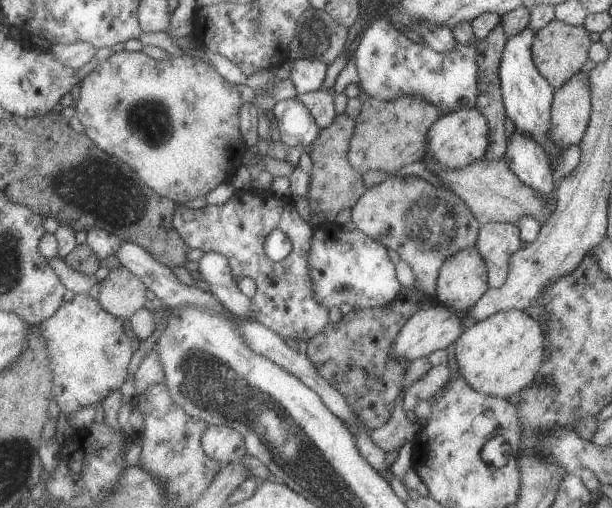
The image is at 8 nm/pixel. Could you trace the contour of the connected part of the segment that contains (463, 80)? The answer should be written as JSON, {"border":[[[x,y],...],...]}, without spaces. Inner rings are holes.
{"border":[[[384,16],[371,23],[353,51],[360,78],[357,84],[365,96],[382,101],[394,100],[404,94],[420,96],[426,102],[434,104],[440,116],[462,108],[477,108],[477,44],[457,43],[448,52],[435,52],[430,46],[418,44],[407,38],[405,32],[392,26],[392,22]]]}

